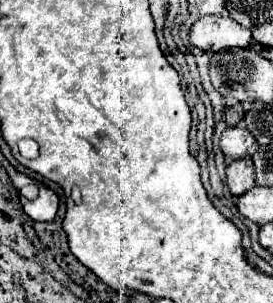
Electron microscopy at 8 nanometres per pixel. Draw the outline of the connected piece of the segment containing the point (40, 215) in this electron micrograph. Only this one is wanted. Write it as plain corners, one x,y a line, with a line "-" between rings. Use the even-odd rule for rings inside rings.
41,185
39,195
33,201
21,197
21,205
23,205
25,213
35,221
53,221
57,215
57,209
59,209
59,197
53,189

